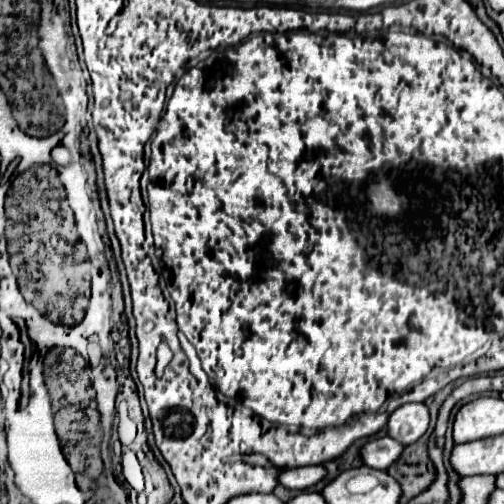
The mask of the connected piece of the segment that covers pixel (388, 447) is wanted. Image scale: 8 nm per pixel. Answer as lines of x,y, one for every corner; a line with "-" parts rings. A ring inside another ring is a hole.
381,437
381,439
375,439
375,441
369,441
363,451
361,451
361,457
363,457
363,463
367,467
373,467
373,469
389,469
393,463
399,461
399,457
403,455
405,451
405,445
391,439
391,437

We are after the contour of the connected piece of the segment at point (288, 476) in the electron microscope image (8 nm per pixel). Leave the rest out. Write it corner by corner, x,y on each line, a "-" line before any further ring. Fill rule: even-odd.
311,465
311,467
297,467
297,469
287,469
279,475
279,483
285,485
287,489
297,489
303,491
307,487
317,485
323,481
327,475
327,469
323,465

